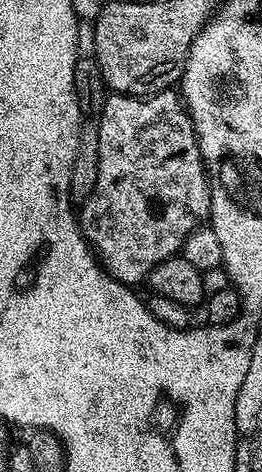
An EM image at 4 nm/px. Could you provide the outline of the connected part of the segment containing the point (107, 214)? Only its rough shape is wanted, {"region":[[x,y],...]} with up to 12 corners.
{"region":[[178,90],[108,94],[77,218],[136,285],[208,222]]}

